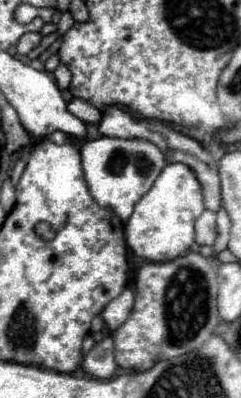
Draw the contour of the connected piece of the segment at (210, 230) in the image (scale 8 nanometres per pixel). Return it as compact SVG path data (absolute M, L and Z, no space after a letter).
M204 210L202 216L196 220L196 242L200 246L212 246L216 240L216 212Z

